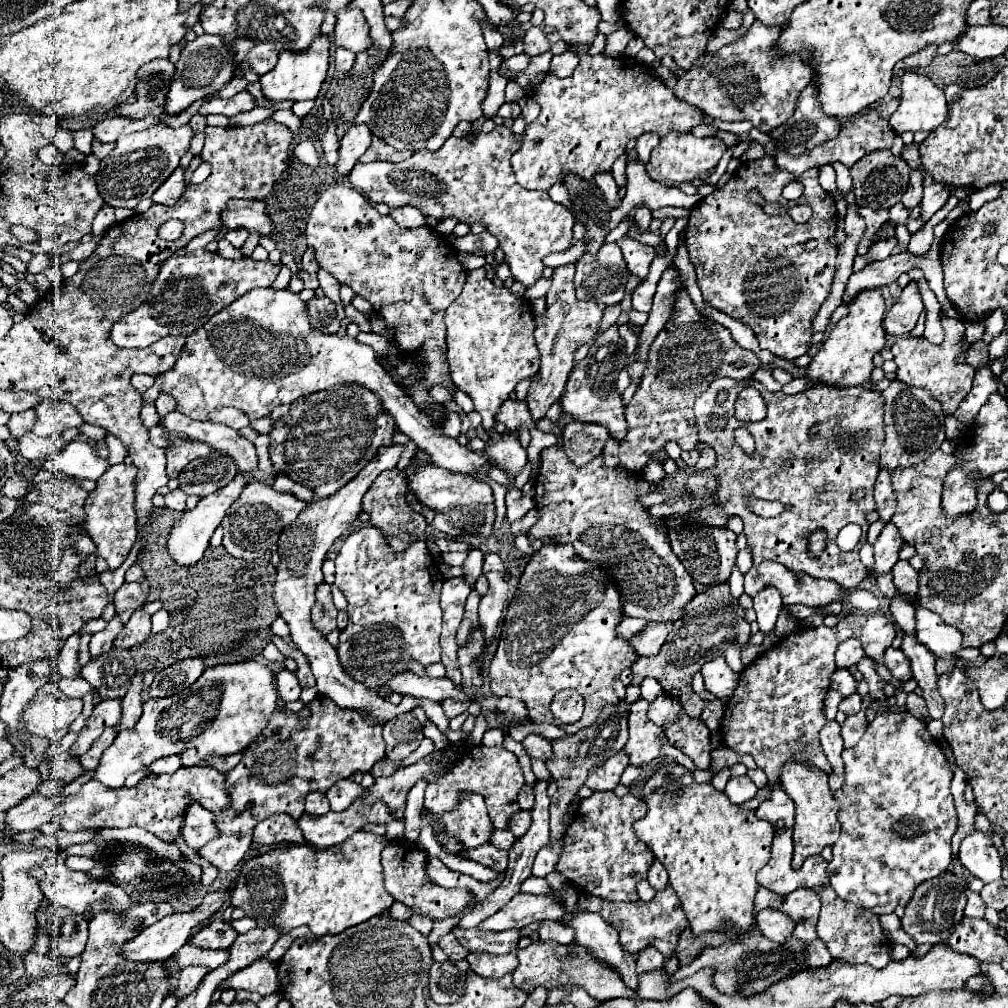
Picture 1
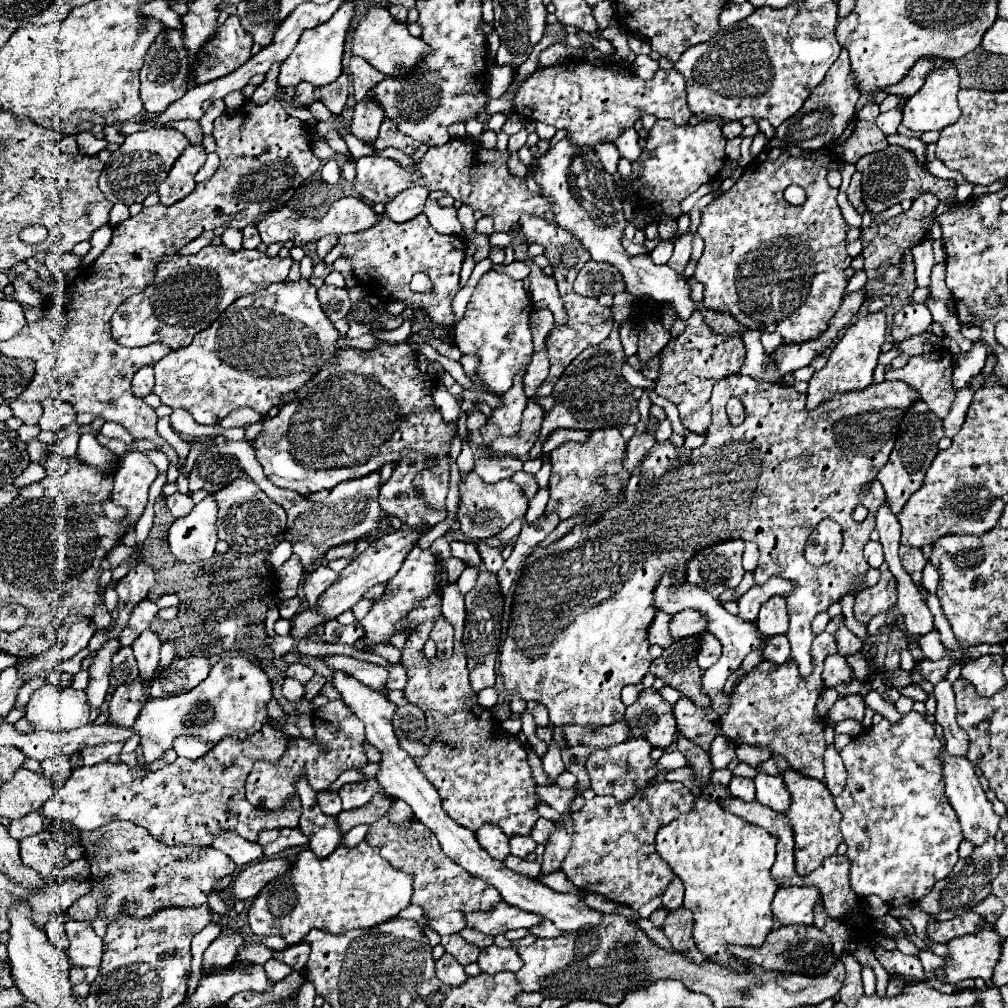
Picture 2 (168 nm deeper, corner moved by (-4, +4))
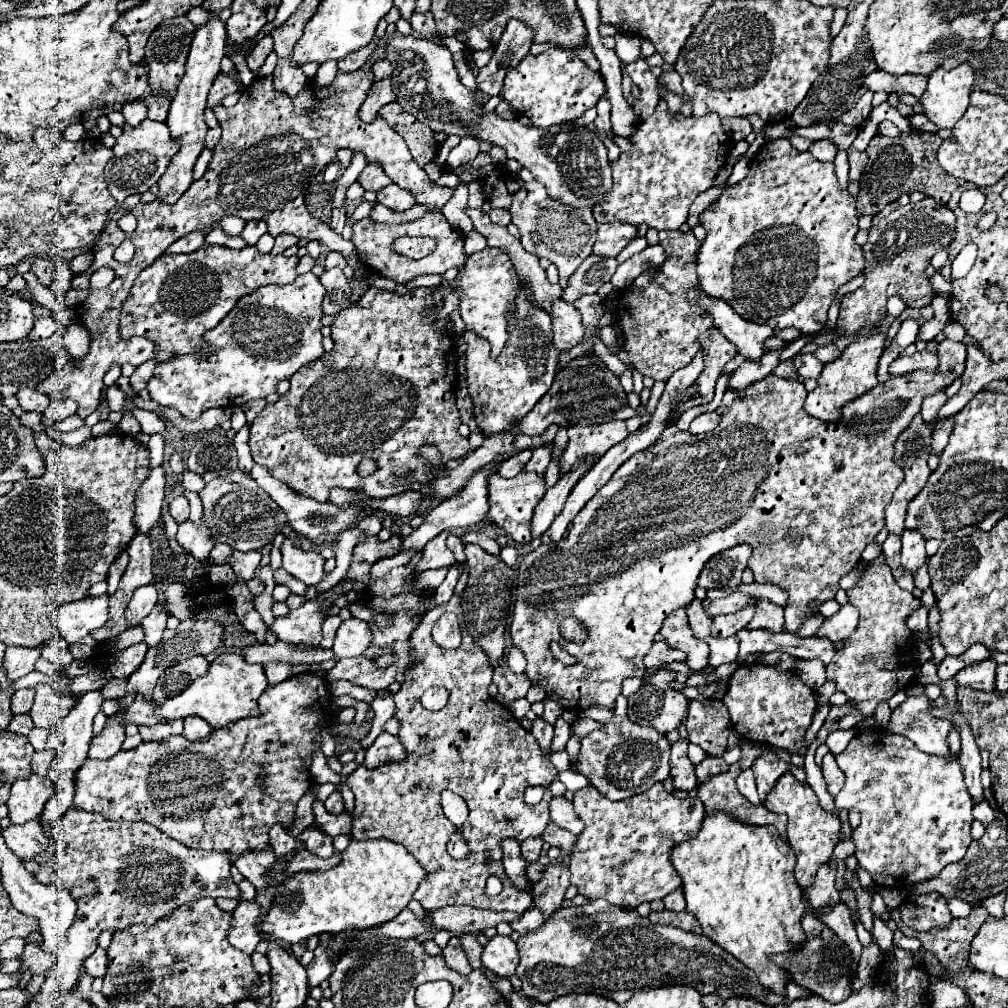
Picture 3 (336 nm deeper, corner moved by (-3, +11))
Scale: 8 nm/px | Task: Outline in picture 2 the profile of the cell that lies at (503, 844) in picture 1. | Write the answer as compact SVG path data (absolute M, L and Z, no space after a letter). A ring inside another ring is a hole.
M510 837L510 853L518 855L522 859L530 857L536 849L536 841L532 837Z

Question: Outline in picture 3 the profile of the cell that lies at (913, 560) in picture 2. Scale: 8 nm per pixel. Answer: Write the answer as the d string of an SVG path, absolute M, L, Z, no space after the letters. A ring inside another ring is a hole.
M905 530L901 536L903 542L903 552L901 552L901 562L903 568L909 572L917 572L925 564L925 538L915 532L915 530Z

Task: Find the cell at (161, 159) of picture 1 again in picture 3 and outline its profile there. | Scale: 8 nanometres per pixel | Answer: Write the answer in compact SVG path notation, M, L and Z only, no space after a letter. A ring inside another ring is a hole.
M143 120L139 126L125 124L123 134L117 138L117 144L113 146L115 156L105 166L105 180L111 196L117 202L123 202L131 194L147 192L153 184L157 184L157 180L167 170L167 164L177 154L177 150L179 142L171 136L167 124L153 120Z

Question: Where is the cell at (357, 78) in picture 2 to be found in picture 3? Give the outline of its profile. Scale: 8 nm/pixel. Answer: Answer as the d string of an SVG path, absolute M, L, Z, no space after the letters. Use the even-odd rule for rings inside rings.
M377 60L377 62L371 66L371 70L373 70L373 74L375 74L375 80L389 78L391 72L393 72L393 68L391 68L391 64L389 64L387 60Z

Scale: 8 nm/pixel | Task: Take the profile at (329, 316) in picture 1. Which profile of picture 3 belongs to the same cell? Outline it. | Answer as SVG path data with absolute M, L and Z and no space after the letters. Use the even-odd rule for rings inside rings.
M341 268L325 270L325 274L321 276L321 284L327 290L323 300L325 314L339 314L343 308L351 306L351 286Z

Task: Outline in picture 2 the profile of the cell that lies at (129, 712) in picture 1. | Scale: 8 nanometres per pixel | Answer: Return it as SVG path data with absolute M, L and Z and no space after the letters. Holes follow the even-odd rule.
M146 629L132 645L134 649L134 657L138 661L138 669L140 669L140 677L144 679L144 687L150 689L152 679L156 675L156 667L158 667L158 653L160 653L160 639L156 633L152 633L150 629Z

